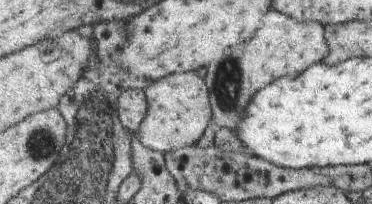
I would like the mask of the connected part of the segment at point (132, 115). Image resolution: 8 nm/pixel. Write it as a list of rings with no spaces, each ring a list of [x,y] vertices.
[[[145,88],[128,89],[118,101],[121,123],[129,131],[138,132],[148,112]]]

